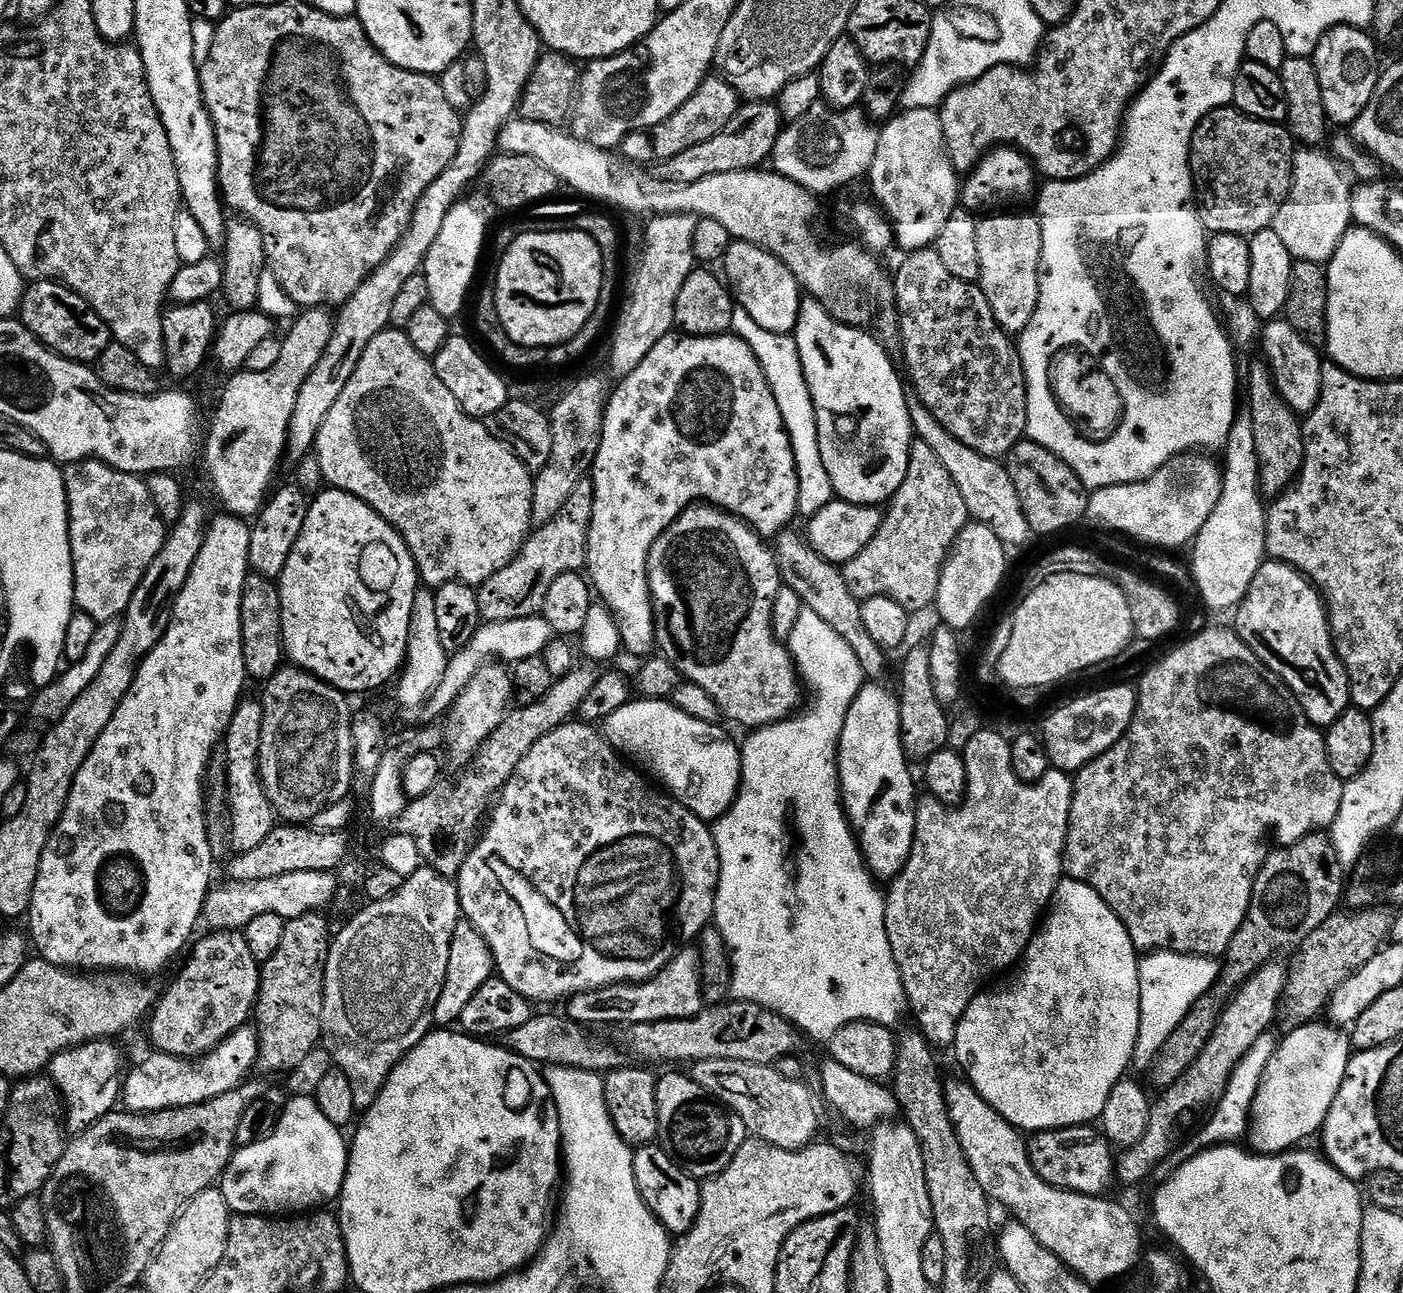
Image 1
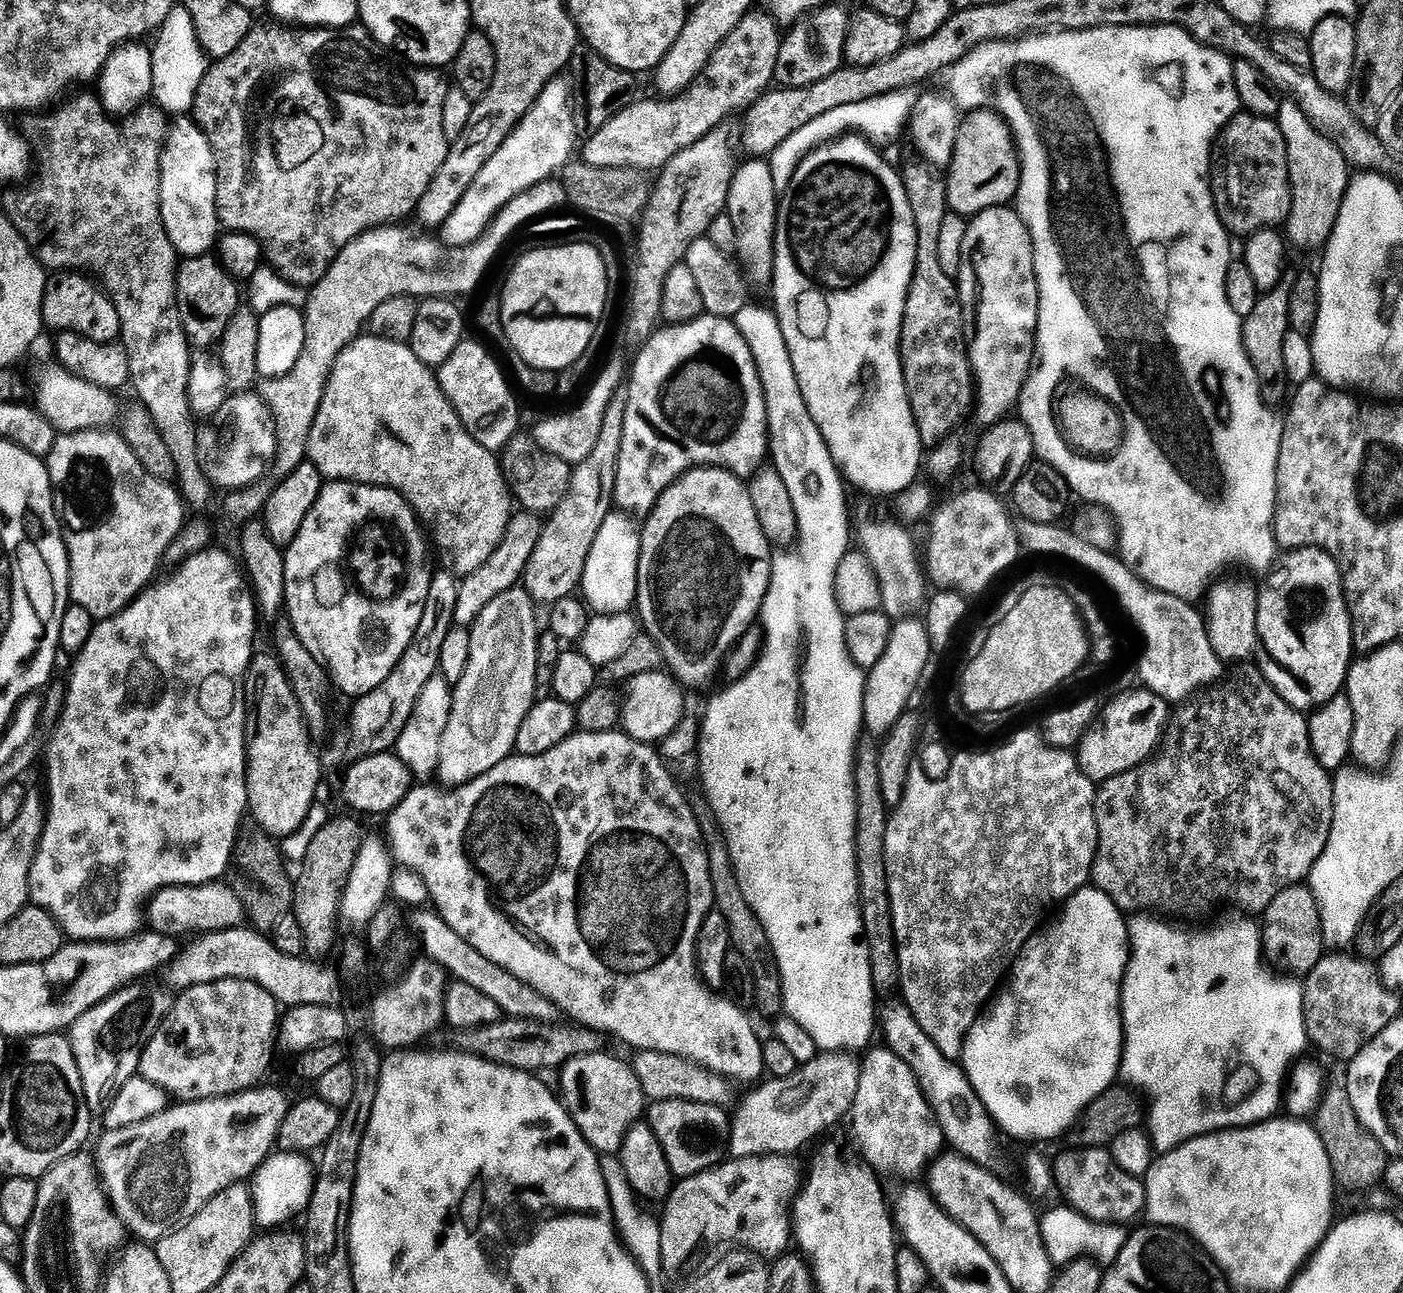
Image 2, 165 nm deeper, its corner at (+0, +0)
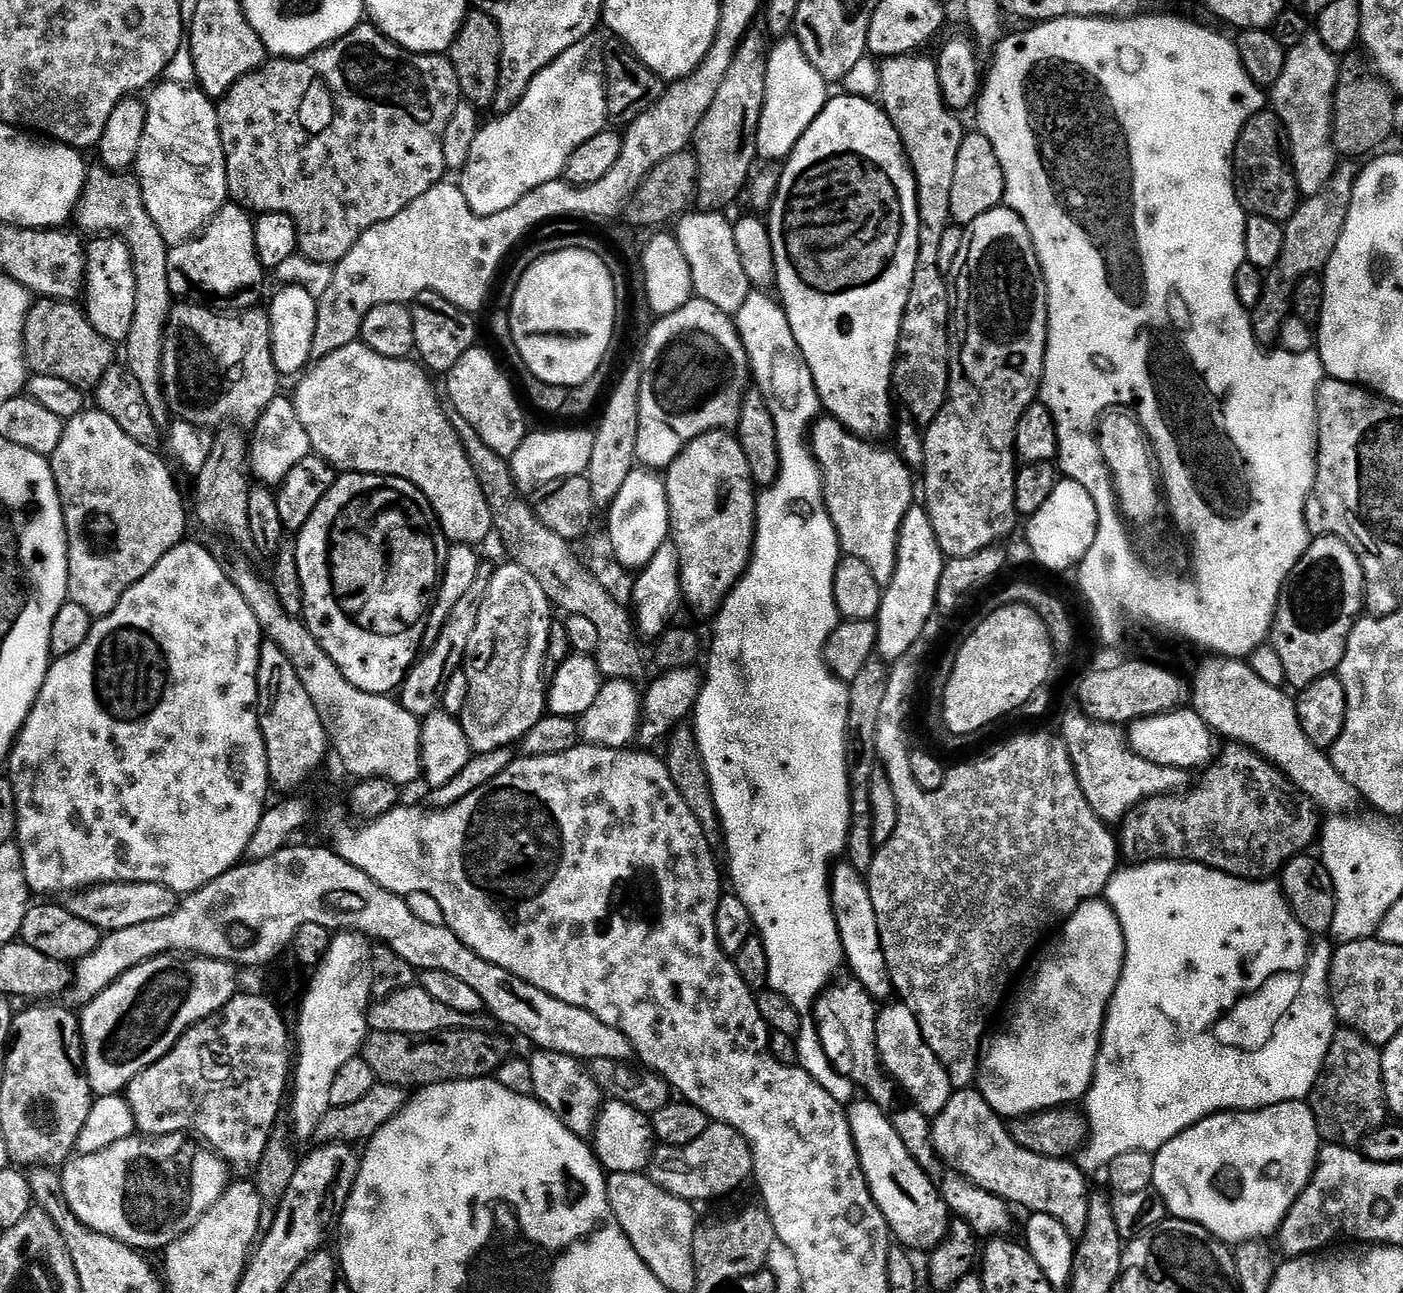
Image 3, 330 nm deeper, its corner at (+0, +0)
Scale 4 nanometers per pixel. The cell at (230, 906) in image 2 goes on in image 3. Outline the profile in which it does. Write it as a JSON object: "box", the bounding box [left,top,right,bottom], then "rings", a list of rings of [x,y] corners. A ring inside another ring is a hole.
{"box":[66,883,178,932],"rings":[[[112,883],[97,885],[79,893],[73,893],[66,906],[76,917],[88,921],[104,932],[138,926],[143,922],[157,921],[174,914],[178,907],[178,894],[166,884]]]}

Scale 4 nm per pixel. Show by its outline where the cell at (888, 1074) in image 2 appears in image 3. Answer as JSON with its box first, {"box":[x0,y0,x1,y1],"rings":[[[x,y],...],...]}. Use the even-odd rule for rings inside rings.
{"box":[876,1002,953,1118],"rings":[[[896,1002],[893,1008],[879,1009],[876,1019],[876,1048],[880,1063],[885,1073],[895,1081],[895,1086],[901,1093],[909,1096],[911,1103],[924,1117],[935,1118],[950,1102],[953,1094],[952,1080],[940,1060],[930,1050],[924,1041],[916,1017],[902,1002]]]}

